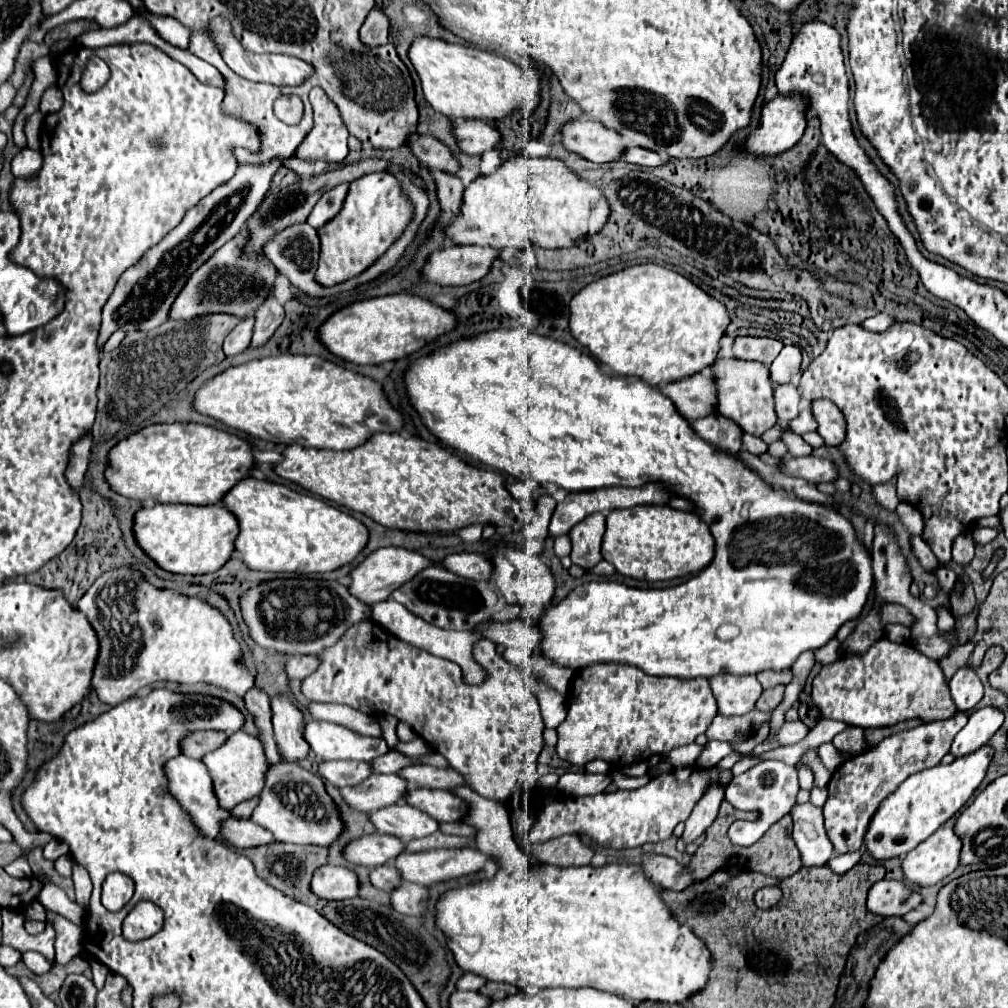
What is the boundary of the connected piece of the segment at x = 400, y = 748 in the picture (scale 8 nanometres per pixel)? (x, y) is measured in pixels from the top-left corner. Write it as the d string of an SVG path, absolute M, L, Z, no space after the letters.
M415 738L411 742L397 742L397 752L403 752L405 756L421 756L421 754L427 754L429 748L427 744L423 742L423 738Z

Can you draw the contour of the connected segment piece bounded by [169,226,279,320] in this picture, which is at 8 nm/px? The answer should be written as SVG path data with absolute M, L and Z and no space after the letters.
M243 226L223 248L219 248L203 266L199 266L187 278L183 290L175 298L169 310L169 320L187 320L205 314L233 314L239 318L253 316L255 310L269 298L279 272L267 256L245 252L249 240L251 232L247 226Z

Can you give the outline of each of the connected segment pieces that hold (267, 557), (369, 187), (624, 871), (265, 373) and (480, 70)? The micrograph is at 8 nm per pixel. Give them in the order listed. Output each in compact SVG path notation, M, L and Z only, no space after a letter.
M245 478L223 502L239 518L241 532L235 550L253 570L291 574L333 572L351 564L369 542L369 530L357 518L321 498L295 492L283 484Z
M373 172L353 180L341 214L337 214L337 218L325 224L319 232L320 255L315 282L321 286L335 286L359 276L401 238L411 218L413 204L407 200L395 176L387 172Z
M457 788L453 790L459 798L465 798L465 802L469 802L469 814L465 818L467 824L477 828L477 848L489 856L497 856L499 858L499 870L491 880L479 882L479 884L467 884L455 890L449 890L441 896L441 900L437 902L437 926L445 932L447 936L447 944L449 950L455 954L455 962L465 970L465 972L473 972L479 974L487 980L491 980L485 988L481 988L481 994L499 1000L511 994L517 994L519 988L595 988L595 990L603 990L603 992L611 992L623 998L629 998L633 1002L643 1002L643 1000L655 1000L655 1002L663 1002L663 1004L679 1004L685 1002L687 998L695 996L697 992L701 992L709 980L709 972L711 972L711 952L709 948L693 934L693 930L683 928L677 918L673 916L673 912L665 906L665 902L661 900L661 888L657 884L653 884L649 878L645 878L643 866L639 862L631 864L631 862L613 862L607 864L603 868L593 868L593 866L581 866L581 868L569 868L569 870L557 870L555 866L531 866L527 862L527 856L519 850L519 846L515 844L513 836L511 836L511 822L509 822L509 812L505 808L505 804L501 802L493 802L489 798L481 798L477 792L473 792L471 788Z
M269 356L229 368L197 390L195 408L201 414L221 420L225 426L247 432L261 440L285 446L301 444L331 450L353 450L365 444L373 434L399 432L405 424L401 412L389 404L381 382L337 366L321 356Z
M419 36L409 48L409 58L421 78L427 102L451 120L501 120L523 108L533 114L541 102L541 80L535 70L525 72L493 52Z

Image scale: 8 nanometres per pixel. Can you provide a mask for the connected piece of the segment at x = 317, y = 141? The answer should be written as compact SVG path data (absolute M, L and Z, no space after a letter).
M319 88L309 92L309 102L315 112L315 126L297 148L295 156L303 160L343 162L347 156L347 128L339 116L337 106Z

